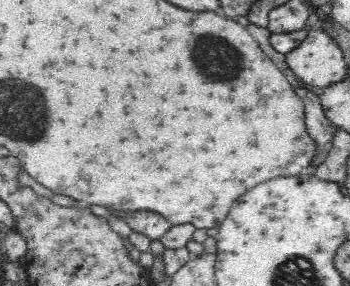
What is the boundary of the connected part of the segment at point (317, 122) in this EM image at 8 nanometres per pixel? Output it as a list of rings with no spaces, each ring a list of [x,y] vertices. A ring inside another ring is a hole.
[[[304,82],[301,84],[301,87],[294,87],[293,89],[306,107],[305,123],[307,131],[317,144],[317,153],[309,168],[309,171],[312,171],[314,167],[326,160],[334,141],[334,127],[330,124],[330,120],[326,118],[320,99],[307,89],[308,86]]]

